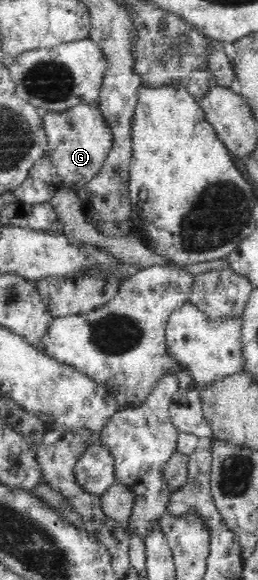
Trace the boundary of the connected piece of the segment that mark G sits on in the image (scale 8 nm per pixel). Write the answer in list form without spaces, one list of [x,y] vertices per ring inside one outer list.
[[[80,103],[67,111],[42,112],[46,137],[51,151],[50,160],[56,166],[61,187],[79,191],[96,176],[114,144],[114,132],[108,126],[103,111],[96,105]]]

